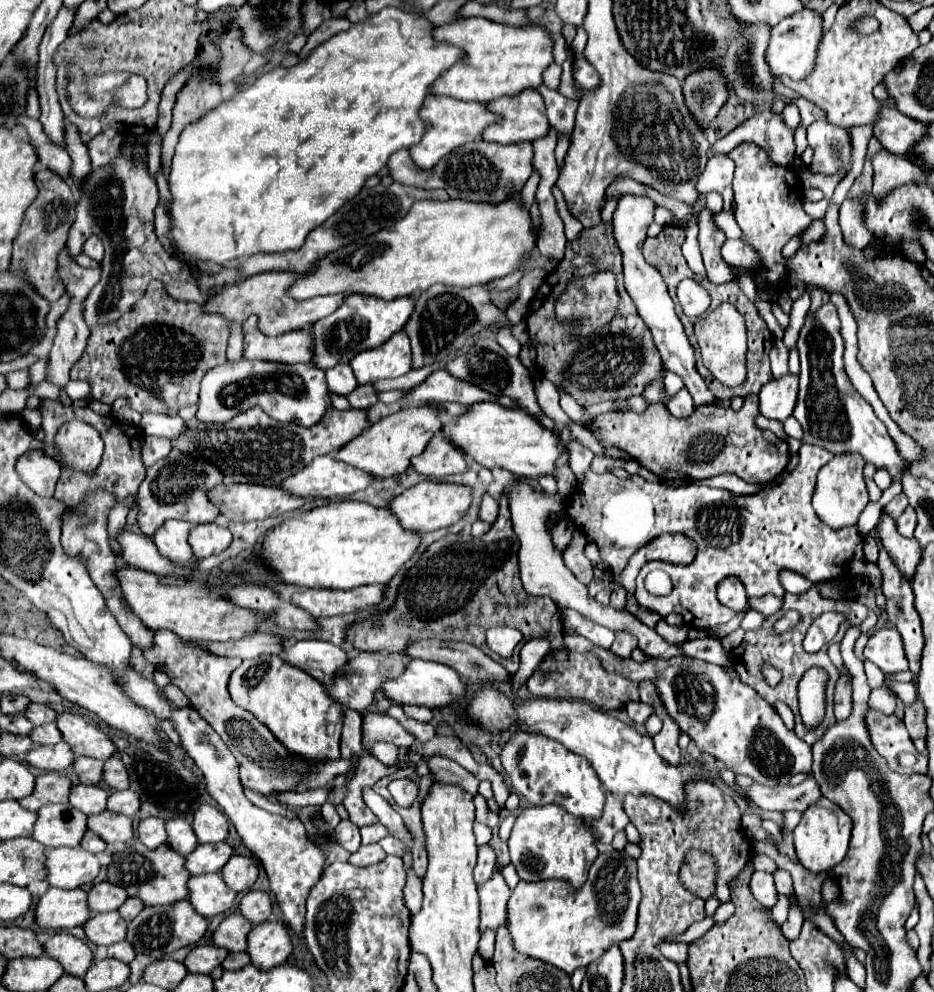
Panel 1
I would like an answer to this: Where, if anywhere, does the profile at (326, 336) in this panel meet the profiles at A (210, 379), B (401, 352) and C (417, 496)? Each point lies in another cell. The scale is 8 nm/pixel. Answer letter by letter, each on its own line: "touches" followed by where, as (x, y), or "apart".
A: touches (318, 367)
B: touches (375, 346)
C: apart

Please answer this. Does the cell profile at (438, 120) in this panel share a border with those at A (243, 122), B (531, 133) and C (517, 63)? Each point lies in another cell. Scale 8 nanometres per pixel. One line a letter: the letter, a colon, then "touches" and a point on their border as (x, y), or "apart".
A: touches (423, 121)
B: touches (493, 122)
C: touches (458, 98)

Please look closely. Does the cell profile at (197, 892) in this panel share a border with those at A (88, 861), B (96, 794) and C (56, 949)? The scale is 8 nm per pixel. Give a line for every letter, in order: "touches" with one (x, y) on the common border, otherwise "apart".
A: apart
B: apart
C: apart

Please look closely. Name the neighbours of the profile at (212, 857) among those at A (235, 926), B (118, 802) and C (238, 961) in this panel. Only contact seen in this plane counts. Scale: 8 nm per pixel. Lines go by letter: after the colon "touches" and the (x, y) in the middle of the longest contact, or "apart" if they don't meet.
A: apart
B: apart
C: apart

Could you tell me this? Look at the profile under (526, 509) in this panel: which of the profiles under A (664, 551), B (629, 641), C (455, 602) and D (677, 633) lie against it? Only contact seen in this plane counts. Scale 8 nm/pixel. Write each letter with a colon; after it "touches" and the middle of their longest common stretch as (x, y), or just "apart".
A: touches (639, 619)
B: touches (632, 634)
C: touches (518, 558)
D: touches (663, 638)

